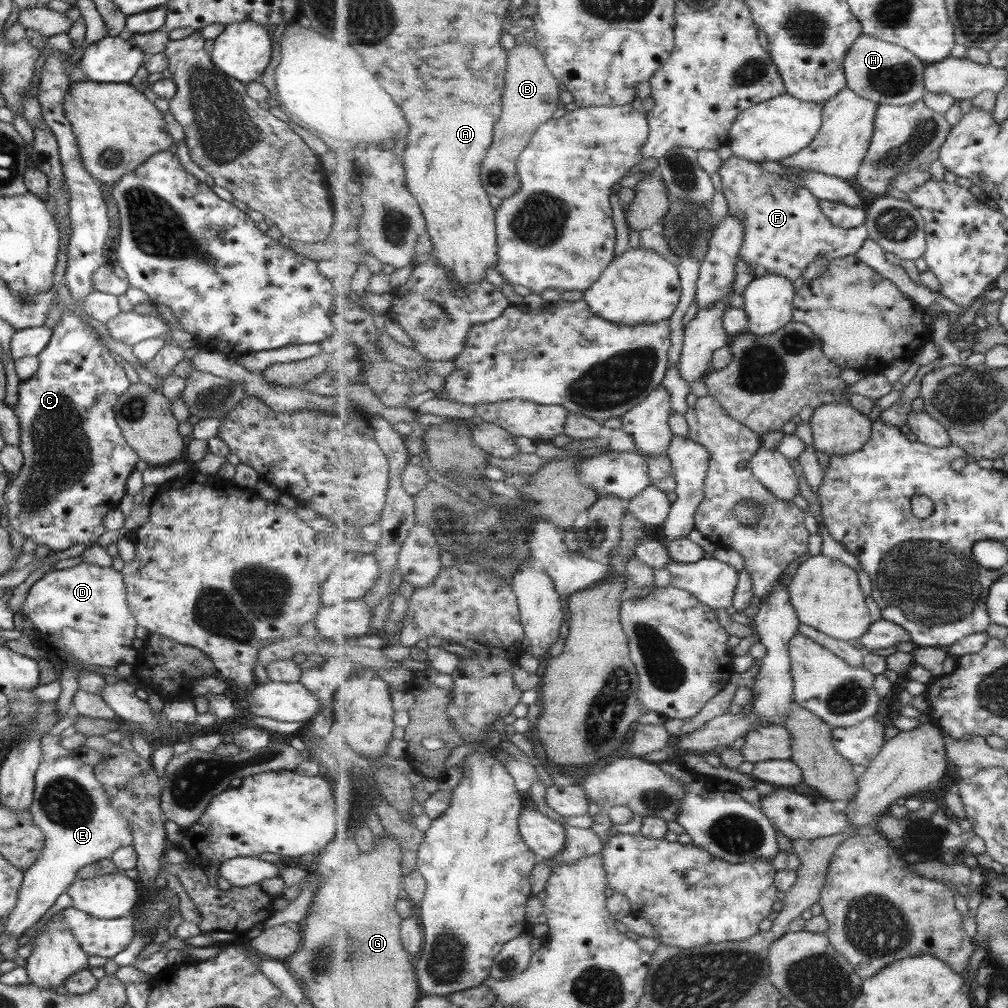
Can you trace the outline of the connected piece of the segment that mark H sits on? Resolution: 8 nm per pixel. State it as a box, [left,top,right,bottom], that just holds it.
[844,34,926,106]

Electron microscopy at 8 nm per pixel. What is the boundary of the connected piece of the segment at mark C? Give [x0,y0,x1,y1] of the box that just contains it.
[3,310,139,552]

